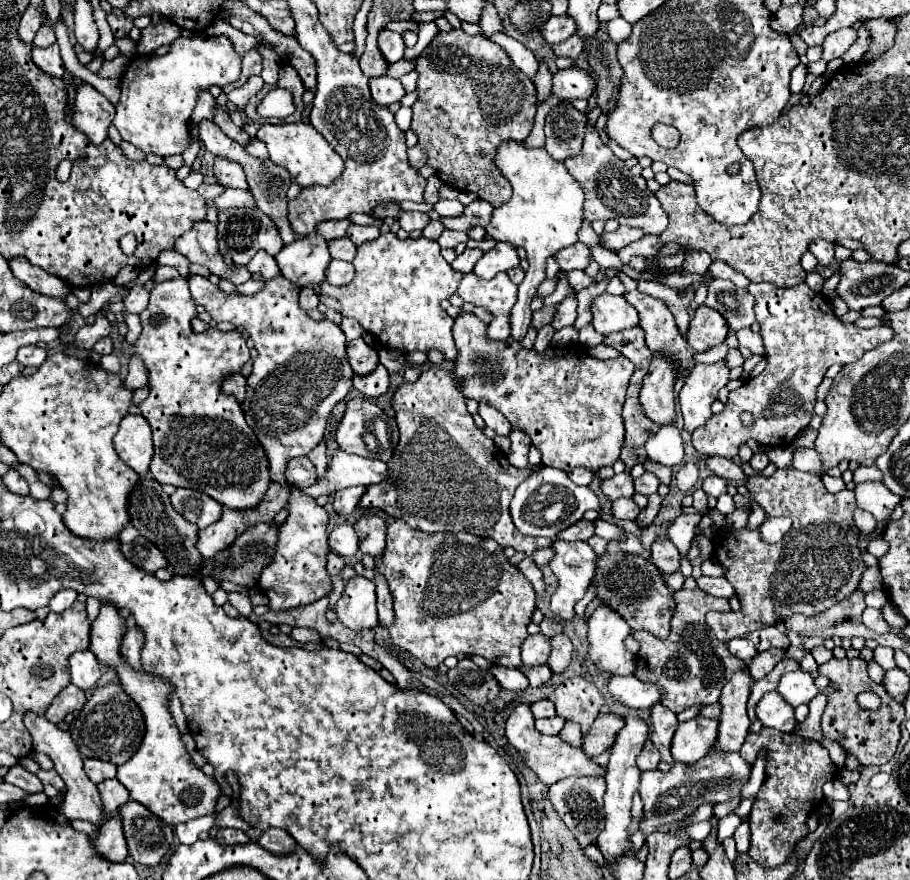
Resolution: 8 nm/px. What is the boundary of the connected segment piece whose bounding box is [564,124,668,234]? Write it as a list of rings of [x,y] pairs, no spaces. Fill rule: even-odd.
[[[586,126],[586,132],[588,132],[588,142],[582,146],[582,152],[574,158],[568,158],[564,160],[568,172],[576,178],[576,182],[582,186],[584,194],[586,194],[586,200],[584,200],[584,220],[608,220],[608,218],[616,218],[620,224],[626,224],[630,228],[642,228],[644,234],[660,234],[662,230],[666,230],[668,226],[668,214],[662,210],[658,198],[646,188],[646,180],[642,176],[634,176],[630,172],[630,168],[626,168],[624,162],[620,162],[612,150],[602,142],[600,134],[598,134],[598,128],[596,126]]]

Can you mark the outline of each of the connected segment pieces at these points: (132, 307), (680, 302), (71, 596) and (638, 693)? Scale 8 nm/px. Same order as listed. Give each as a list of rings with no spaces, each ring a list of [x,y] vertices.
[[[142,284],[132,286],[130,294],[124,298],[124,310],[132,312],[132,314],[140,314],[148,306],[148,296],[150,296],[150,292]]]
[[[640,280],[640,282],[638,282],[638,290],[640,290],[640,292],[646,292],[646,294],[650,294],[650,296],[656,296],[656,298],[660,298],[662,302],[666,302],[668,308],[670,308],[670,312],[672,312],[674,318],[676,318],[676,324],[678,324],[680,332],[686,334],[688,322],[690,322],[690,314],[686,312],[686,308],[688,308],[688,304],[690,304],[692,298],[694,298],[694,290],[692,290],[692,288],[688,288],[684,294],[678,294],[676,290],[664,286],[664,284],[660,284],[660,282]]]
[[[60,590],[54,594],[54,598],[50,600],[48,606],[52,612],[64,612],[66,608],[70,608],[74,604],[76,596],[78,596],[78,592],[74,592],[74,590]]]
[[[612,676],[608,690],[616,702],[628,708],[652,708],[660,702],[660,690],[654,684],[640,682],[636,676]]]

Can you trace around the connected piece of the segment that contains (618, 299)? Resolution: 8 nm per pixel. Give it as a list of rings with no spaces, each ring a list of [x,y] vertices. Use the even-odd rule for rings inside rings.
[[[602,292],[592,300],[590,310],[594,314],[592,326],[600,334],[626,330],[638,324],[638,312],[626,302],[624,296],[612,296],[608,292]]]

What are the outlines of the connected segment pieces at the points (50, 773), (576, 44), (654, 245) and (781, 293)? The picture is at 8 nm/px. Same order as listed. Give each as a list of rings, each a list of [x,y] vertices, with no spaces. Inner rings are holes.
[[[40,770],[36,776],[40,778],[40,782],[42,782],[42,784],[52,784],[54,788],[64,790],[64,780],[56,774],[56,770]]]
[[[574,34],[570,40],[566,40],[566,42],[558,44],[558,46],[556,46],[556,48],[552,48],[552,50],[554,50],[554,54],[556,54],[556,56],[578,58],[578,56],[582,54],[582,42],[580,42],[580,38],[576,38],[576,34]]]
[[[646,236],[642,240],[636,240],[632,244],[628,244],[626,248],[618,250],[618,256],[624,264],[628,264],[632,256],[644,256],[644,258],[656,258],[658,256],[658,248],[664,246],[658,236]]]
[[[770,282],[750,284],[748,292],[756,298],[754,312],[762,326],[762,338],[768,366],[758,376],[744,382],[738,390],[730,392],[730,400],[720,414],[692,432],[692,444],[698,456],[724,456],[734,458],[742,444],[750,438],[762,446],[790,446],[800,430],[804,430],[812,416],[816,404],[816,388],[824,380],[826,370],[832,364],[852,364],[864,352],[892,340],[894,330],[886,324],[860,330],[854,324],[842,324],[832,312],[830,300],[812,292],[806,284],[792,288],[778,288]],[[742,412],[754,416],[754,424],[746,428],[740,420]]]

